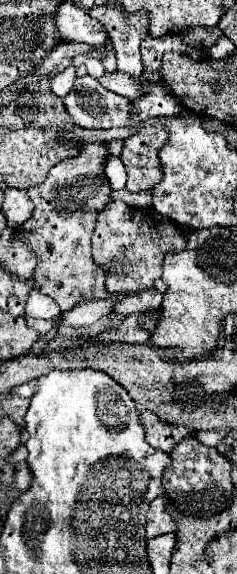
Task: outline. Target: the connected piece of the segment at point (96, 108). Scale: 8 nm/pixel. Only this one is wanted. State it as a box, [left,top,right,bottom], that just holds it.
[63,75,131,129]

